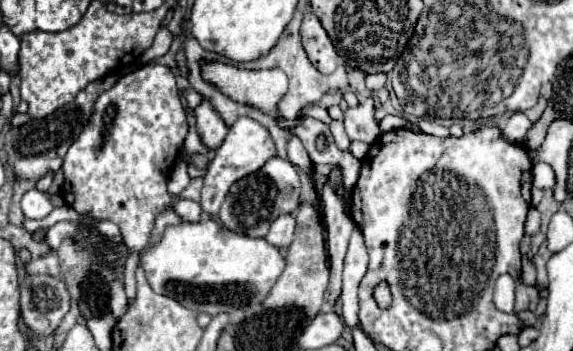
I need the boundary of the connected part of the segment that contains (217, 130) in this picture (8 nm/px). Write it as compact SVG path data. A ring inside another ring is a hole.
M203 101L195 111L195 119L197 119L197 133L203 141L203 145L207 149L219 149L225 135L227 135L227 125L219 119L217 111L213 111L209 101Z

